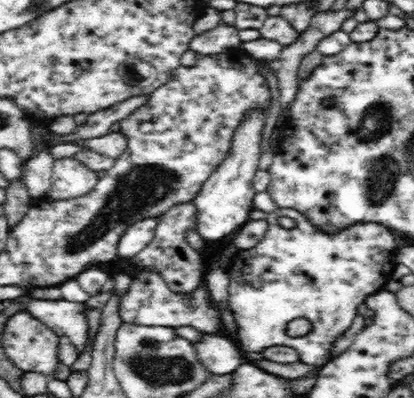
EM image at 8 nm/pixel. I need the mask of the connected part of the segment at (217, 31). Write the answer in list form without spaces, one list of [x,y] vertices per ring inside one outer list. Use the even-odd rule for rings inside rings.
[[[220,22],[214,29],[204,31],[200,35],[194,35],[188,49],[201,53],[201,55],[212,55],[233,51],[240,46],[241,39],[234,26]]]

